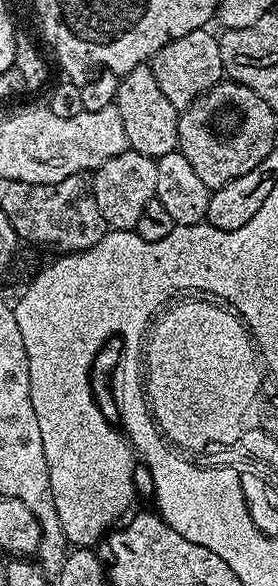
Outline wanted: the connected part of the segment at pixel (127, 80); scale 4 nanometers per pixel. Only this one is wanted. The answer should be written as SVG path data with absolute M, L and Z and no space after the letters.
M148 63L138 65L123 75L114 106L118 109L118 113L122 113L122 129L126 129L131 150L155 160L177 150L180 142L178 137L180 111L174 105L170 105L170 100L166 97L166 93L162 93L158 81L154 81L154 73Z

